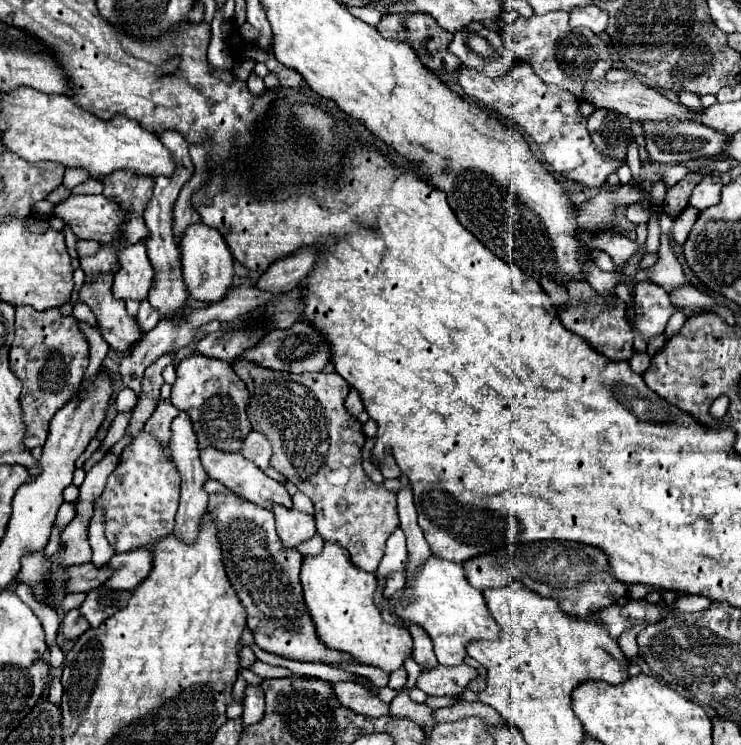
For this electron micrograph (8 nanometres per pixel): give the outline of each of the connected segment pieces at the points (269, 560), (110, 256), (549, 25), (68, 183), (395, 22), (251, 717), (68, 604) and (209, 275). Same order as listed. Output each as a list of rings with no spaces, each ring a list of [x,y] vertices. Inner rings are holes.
[[[232,494],[210,496],[210,508],[212,518],[218,524],[228,580],[248,612],[248,630],[252,632],[256,646],[270,654],[278,654],[298,662],[358,664],[350,654],[342,654],[320,642],[302,594],[302,554],[296,548],[290,550],[282,544],[280,536],[276,534],[272,510],[238,500]]]
[[[102,246],[94,258],[82,258],[80,266],[86,278],[94,278],[94,274],[112,274],[118,270],[116,250],[120,246]]]
[[[548,12],[544,16],[534,14],[532,18],[520,16],[506,26],[502,38],[506,48],[516,54],[516,58],[528,62],[546,84],[556,84],[558,88],[572,92],[580,102],[584,102],[580,96],[584,90],[582,84],[588,80],[602,80],[602,72],[610,72],[614,62],[608,52],[608,44],[600,36],[596,36],[592,30],[568,28],[566,24],[562,26],[560,18],[568,18],[568,12]]]
[[[68,168],[66,170],[66,174],[64,174],[64,186],[66,188],[74,188],[74,186],[78,186],[78,184],[82,184],[84,180],[88,178],[88,174],[84,174],[84,170],[76,170],[76,168]]]
[[[386,14],[380,20],[378,32],[384,38],[410,44],[428,70],[454,72],[460,66],[460,60],[454,54],[448,52],[448,44],[452,42],[452,34],[446,32],[446,30],[440,30],[440,26],[436,26],[436,20],[432,16],[428,16],[428,14]]]
[[[246,686],[244,692],[244,712],[242,712],[242,722],[256,724],[264,716],[264,692],[260,686]]]
[[[68,594],[68,596],[60,602],[60,608],[62,608],[62,612],[68,612],[68,610],[72,610],[72,608],[78,608],[78,606],[82,604],[82,600],[84,600],[84,594]]]
[[[204,222],[188,224],[182,238],[180,238],[180,250],[182,250],[182,270],[184,270],[184,282],[188,282],[190,294],[200,302],[216,302],[226,296],[228,288],[232,286],[232,252],[228,244],[224,242],[222,234],[216,228],[206,226]]]

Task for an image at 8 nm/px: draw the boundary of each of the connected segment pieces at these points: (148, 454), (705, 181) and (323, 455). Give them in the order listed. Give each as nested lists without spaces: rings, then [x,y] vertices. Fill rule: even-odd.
[[[138,432],[134,440],[124,448],[120,462],[110,474],[102,496],[94,502],[94,508],[104,510],[104,532],[116,554],[146,548],[156,538],[168,536],[174,530],[178,496],[180,474],[172,458],[166,454],[166,448],[150,432]]]
[[[712,172],[708,176],[702,178],[702,182],[694,188],[692,196],[690,196],[690,206],[698,208],[698,210],[704,210],[704,208],[710,208],[714,204],[720,202],[720,194],[722,194],[722,178],[718,172]]]
[[[244,358],[234,360],[232,368],[250,392],[246,412],[252,430],[262,432],[272,444],[272,466],[280,470],[292,484],[296,484],[302,494],[312,500],[316,534],[324,540],[338,542],[340,546],[344,546],[350,552],[352,562],[362,570],[376,572],[378,562],[384,556],[386,538],[398,528],[396,494],[386,490],[384,484],[374,484],[362,470],[362,446],[366,436],[362,432],[362,424],[356,422],[344,408],[344,400],[350,392],[348,382],[336,372],[298,374],[296,378],[294,374],[262,368],[256,362],[248,362]]]

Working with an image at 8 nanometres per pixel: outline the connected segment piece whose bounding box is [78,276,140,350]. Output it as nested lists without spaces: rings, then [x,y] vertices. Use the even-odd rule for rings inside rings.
[[[112,276],[84,282],[78,294],[96,314],[96,320],[100,320],[102,338],[114,350],[128,350],[132,342],[140,340],[140,326],[136,326],[132,316],[128,316],[124,300],[118,300],[112,294]]]

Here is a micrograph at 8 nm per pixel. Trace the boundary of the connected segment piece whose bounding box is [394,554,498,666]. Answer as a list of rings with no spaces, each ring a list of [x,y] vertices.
[[[434,554],[426,558],[406,580],[402,596],[394,606],[394,614],[402,620],[420,624],[428,632],[434,644],[434,654],[444,666],[462,664],[466,656],[466,644],[470,640],[498,638],[498,624],[488,612],[482,592],[470,586],[468,578],[464,578],[462,564],[448,562]]]

